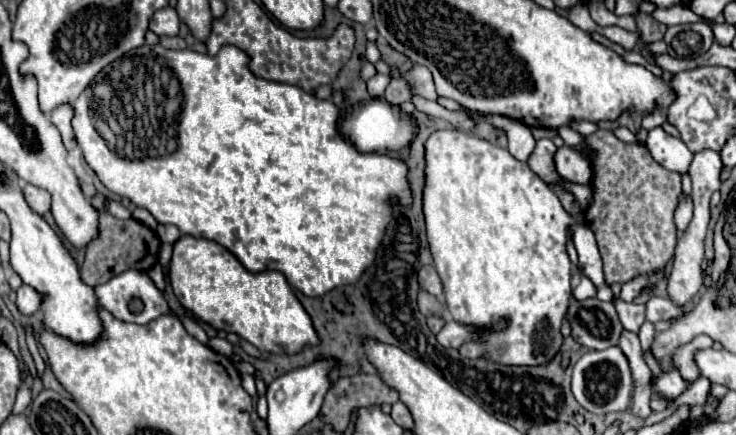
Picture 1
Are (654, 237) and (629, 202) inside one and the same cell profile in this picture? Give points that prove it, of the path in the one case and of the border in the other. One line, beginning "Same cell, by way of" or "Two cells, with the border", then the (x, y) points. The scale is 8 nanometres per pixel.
Same cell, by way of (638, 221)

